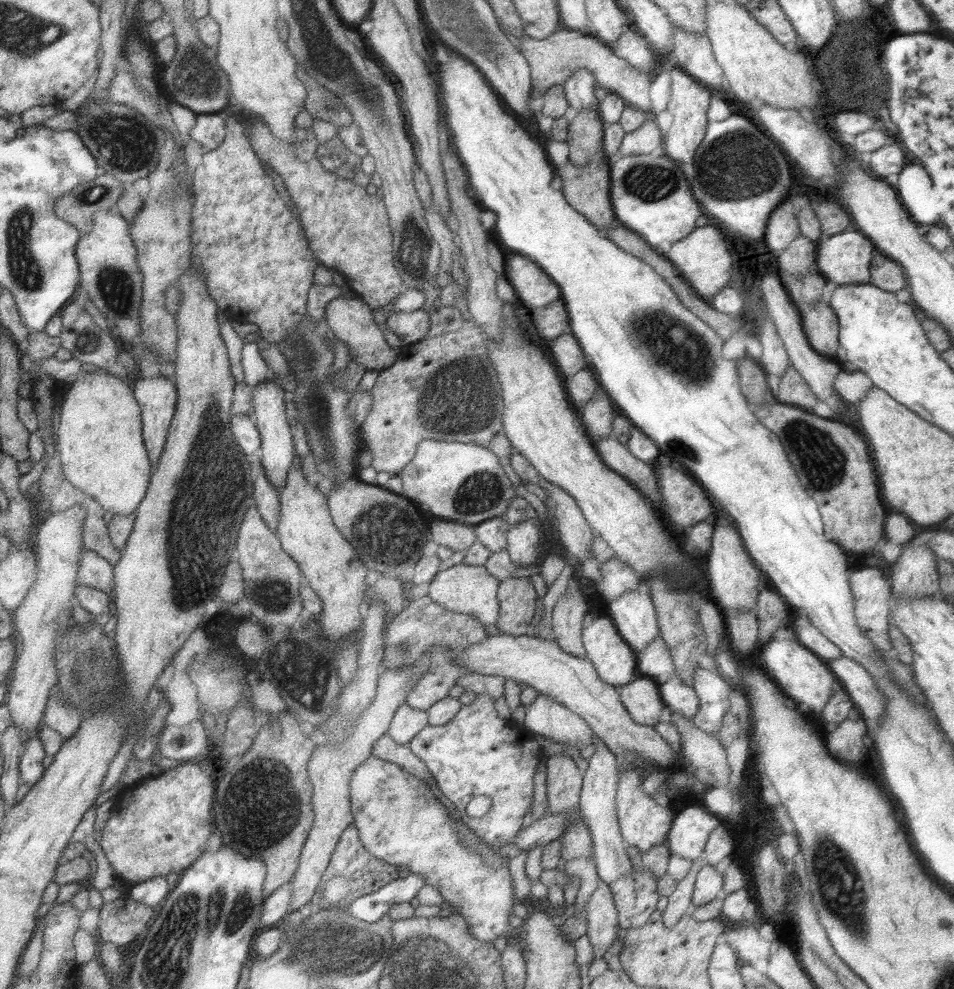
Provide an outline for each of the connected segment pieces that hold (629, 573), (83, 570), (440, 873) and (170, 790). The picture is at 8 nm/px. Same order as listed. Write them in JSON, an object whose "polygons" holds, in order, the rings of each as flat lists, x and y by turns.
{"polygons":[[[611,558,609,562,603,562,599,566,599,570,601,570,601,580,595,582,595,584,597,584,599,594,607,602,617,600,623,594,645,586,645,580,631,566,627,566,625,562,621,562,617,558]],[[93,550,81,552,79,572,77,572,77,586,91,586,105,594,115,592,115,568]],[[371,756,363,764,359,764,349,784,351,784,353,826,357,828,359,842,369,856,395,868,405,866,407,872,411,872,411,876,417,876,423,880,425,886,435,888,443,904,451,904,453,908,451,912,465,920,465,924,471,928,477,940,491,942,491,944,499,936,513,940,515,930,511,930,509,926,509,916,513,916,513,908,517,906,517,900,513,896,513,880,509,876,509,866,505,864,487,866,477,852,461,844,453,818,449,816,447,808,435,798,435,794,425,786,425,782,421,782,417,776,413,776,411,772,407,772,405,768,393,762]],[[185,762,183,766,163,770,153,780,145,780,143,784,133,788,129,796,121,796,119,814,117,810,113,810,113,814,105,822,105,828,101,830,101,850,117,880,125,884,141,884,157,876,167,878,167,874,187,868,199,854,203,854,213,824,213,794,215,786,209,778,209,770,201,762]]]}

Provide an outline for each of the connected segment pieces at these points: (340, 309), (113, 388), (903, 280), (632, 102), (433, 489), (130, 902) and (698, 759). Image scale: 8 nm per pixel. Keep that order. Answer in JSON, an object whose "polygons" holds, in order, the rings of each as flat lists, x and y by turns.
{"polygons":[[[341,296,341,298,333,298,327,302,325,306,325,324,329,328,329,336,337,338,337,340,343,340,343,344,349,346,351,350,351,360,359,366,363,366,365,370,377,370,377,372,383,372,385,368,397,364,399,360,399,352,391,350,387,346,387,342,383,340,383,332,377,328,377,324,373,322,373,316,371,316,373,308,367,306,361,298,353,296,351,300]],[[91,372,81,376,77,382,67,386,59,412,59,426,57,428,57,450,63,464,65,478,93,498,103,512,113,516,127,516,137,510,141,500,149,488,149,476,153,466,143,446,143,428,141,428,141,410,133,396,133,386,121,378,115,378,107,372]],[[875,252,873,260,871,260,871,280,869,280,869,284,877,286,885,292,895,294,895,292,899,292,907,286,907,276,897,262]],[[561,28,561,32,555,32,543,40,533,40,529,36,523,36,519,38,519,52,523,52,523,58,531,68,531,98,539,98,551,86,567,82,571,74,575,74,577,70,589,70,597,78,597,84,601,88,621,96,627,102,627,106,645,110,649,116,655,114,651,110,651,100,649,100,649,86,651,86,649,72,631,68,625,60,613,54,609,44,603,44,601,40,591,38,589,34]],[[423,440,417,446,413,460,397,476,403,480,403,496,411,498,415,504,419,502,421,508,425,508,427,504,429,506,427,510,445,522,477,526,479,522,499,518,517,496,511,480,507,478,505,470,499,464,499,458,489,450,485,450,483,446,475,446,475,444,445,444,437,440]],[[129,894,117,898,111,904,103,904,103,908,99,910,99,934,97,934,97,942,99,944,117,944,117,946,125,946,131,944,133,940,141,940,137,938,141,932,147,930,149,920,153,918,153,914,157,914,155,908,147,908,137,904]],[[669,712,667,718,681,734,681,750,691,760,693,770,707,772,711,778,711,786,727,786,727,752,723,750,723,744,717,742,717,736,709,736,707,732,699,730,687,716,679,712]]]}

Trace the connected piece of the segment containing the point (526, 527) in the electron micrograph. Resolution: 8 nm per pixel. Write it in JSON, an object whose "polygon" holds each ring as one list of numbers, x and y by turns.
{"polygon":[[525,520,515,524,507,532,507,548,509,558,517,566,531,566,539,556,539,530,535,520]]}

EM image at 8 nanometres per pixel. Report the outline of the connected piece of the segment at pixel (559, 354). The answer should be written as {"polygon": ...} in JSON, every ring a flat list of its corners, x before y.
{"polygon":[[563,334,557,340,553,340,551,354,553,354,553,360,555,360,563,378,571,378,579,370,589,368,585,362,585,354,583,354,579,342,575,340,575,336]]}

